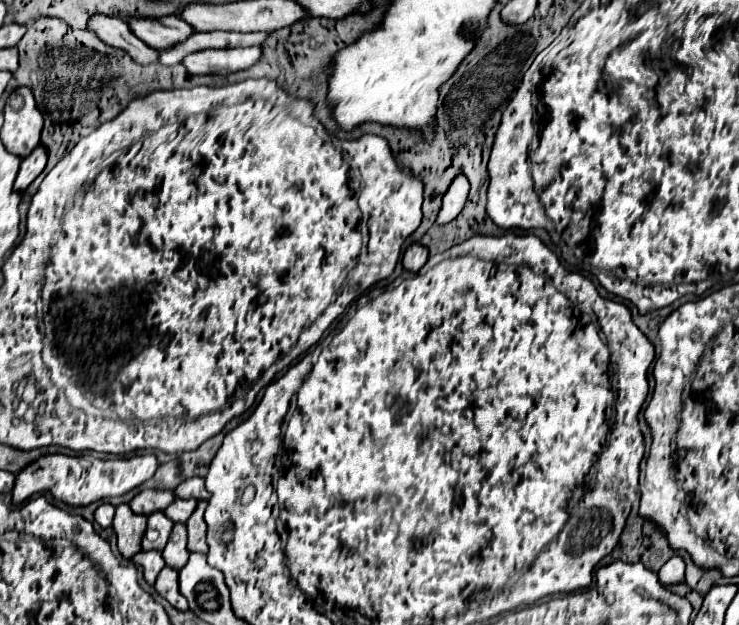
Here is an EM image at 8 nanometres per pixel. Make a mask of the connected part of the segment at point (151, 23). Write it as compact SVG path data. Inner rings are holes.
M127 17L123 21L151 49L171 47L193 33L193 27L177 17Z

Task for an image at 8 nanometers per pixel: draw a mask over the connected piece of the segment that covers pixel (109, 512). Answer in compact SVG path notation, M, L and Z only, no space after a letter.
M103 503L97 507L95 511L95 521L101 525L101 527L109 527L113 523L113 515L115 515L115 507L111 503Z

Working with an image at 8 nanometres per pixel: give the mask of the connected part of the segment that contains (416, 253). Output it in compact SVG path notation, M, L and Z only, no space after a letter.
M411 243L403 255L403 267L407 271L419 271L425 265L427 257L429 257L427 247L423 247L421 243Z

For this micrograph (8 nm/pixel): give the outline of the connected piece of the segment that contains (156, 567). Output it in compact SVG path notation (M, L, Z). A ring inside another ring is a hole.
M139 551L139 553L133 557L133 561L135 561L139 567L143 567L143 575L145 575L145 581L147 581L149 585L155 583L159 571L165 567L165 561L163 561L163 557L161 557L159 551Z

